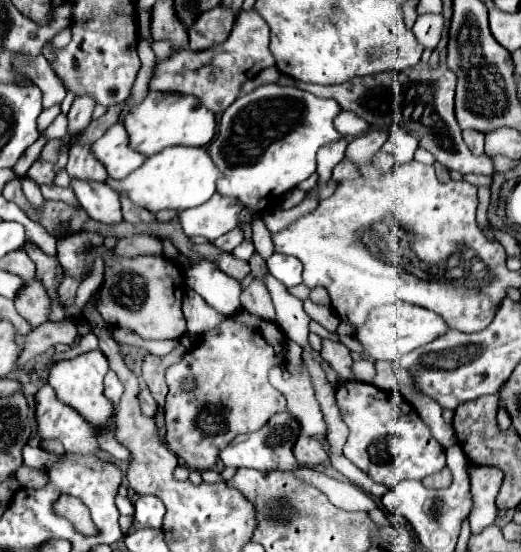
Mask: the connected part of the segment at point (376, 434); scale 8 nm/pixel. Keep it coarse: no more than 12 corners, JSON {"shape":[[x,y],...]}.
{"shape":[[340,381],[344,457],[396,487],[446,467],[400,393]]}

